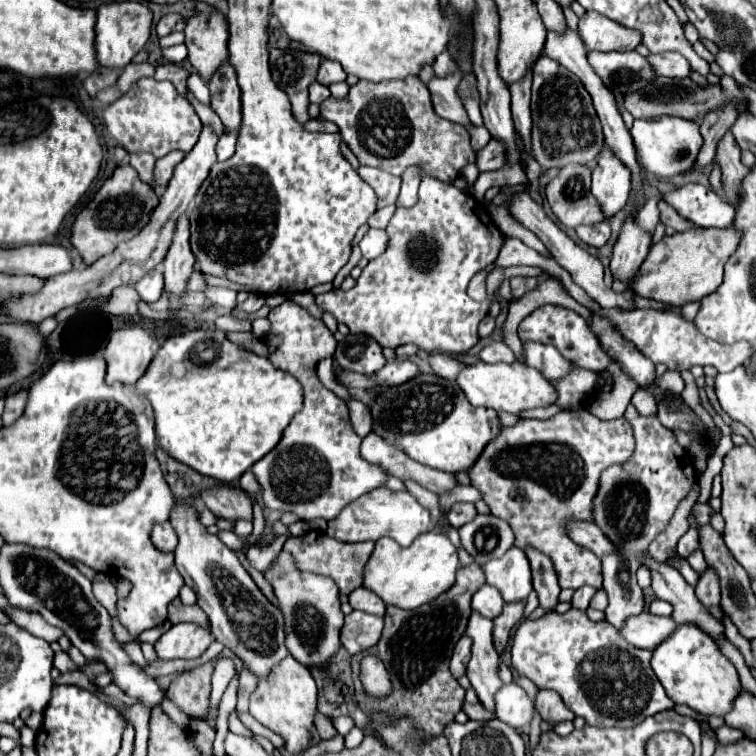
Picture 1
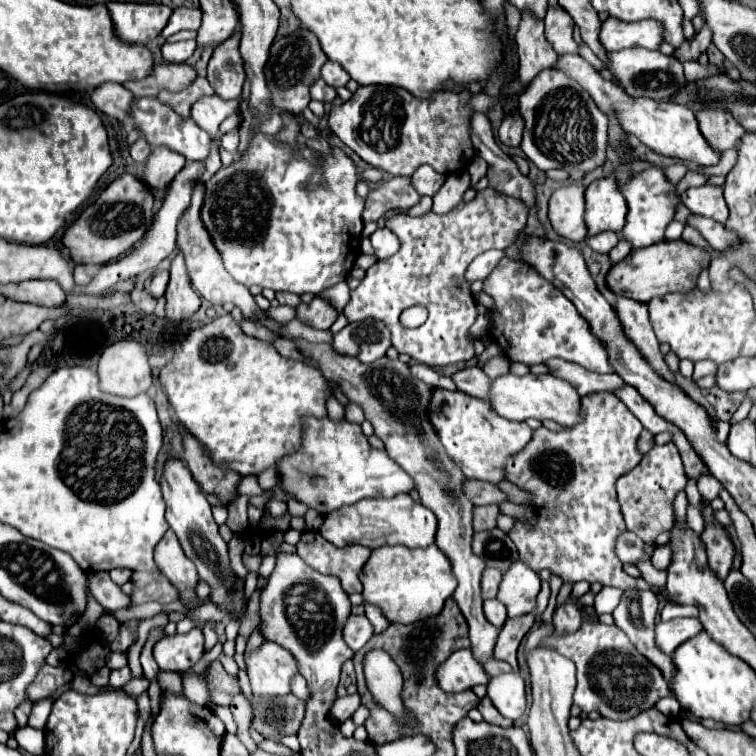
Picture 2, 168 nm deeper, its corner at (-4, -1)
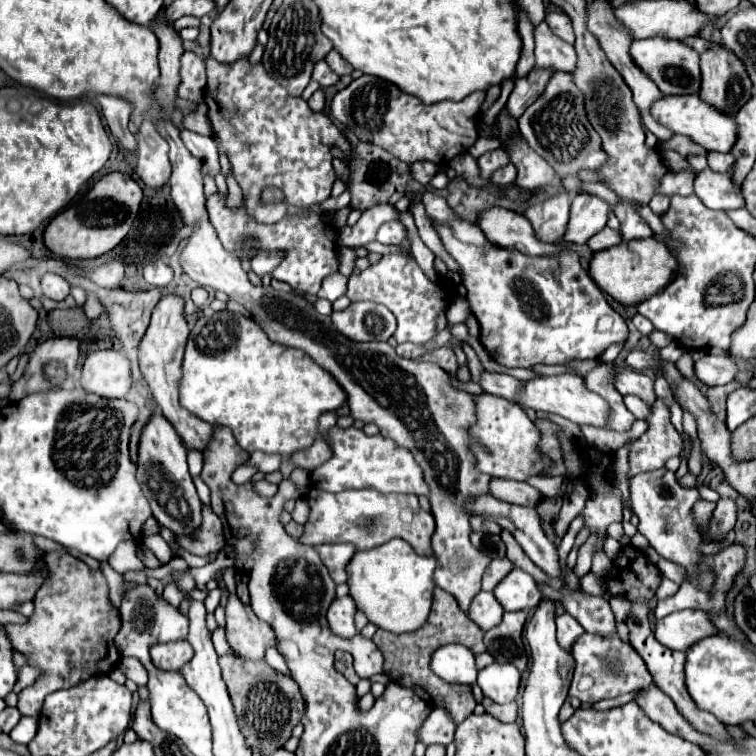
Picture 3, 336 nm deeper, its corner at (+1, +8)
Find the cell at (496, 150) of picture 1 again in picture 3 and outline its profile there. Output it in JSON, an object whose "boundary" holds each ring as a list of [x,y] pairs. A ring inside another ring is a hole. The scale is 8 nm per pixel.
{"boundary":[[[533,67],[525,77],[519,77],[515,81],[515,89],[507,101],[507,113],[511,117],[519,119],[523,115],[523,111],[543,93],[551,73],[553,71],[535,71],[535,67]]]}

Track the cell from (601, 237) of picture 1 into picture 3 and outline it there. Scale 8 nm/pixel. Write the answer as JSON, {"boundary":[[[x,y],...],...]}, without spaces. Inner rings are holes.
{"boundary":[[[605,227],[605,229],[601,229],[595,237],[591,237],[587,245],[589,245],[593,251],[601,251],[601,249],[609,249],[609,247],[613,247],[613,245],[619,245],[621,241],[623,241],[623,239],[621,239],[621,235],[619,235],[617,229]]]}

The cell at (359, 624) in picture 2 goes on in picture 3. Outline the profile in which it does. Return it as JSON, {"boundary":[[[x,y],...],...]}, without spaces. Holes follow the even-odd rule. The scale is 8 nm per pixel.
{"boundary":[[[337,597],[331,607],[327,609],[327,623],[333,635],[343,637],[343,639],[351,639],[357,635],[355,623],[353,623],[353,615],[355,615],[355,603],[351,597]]]}

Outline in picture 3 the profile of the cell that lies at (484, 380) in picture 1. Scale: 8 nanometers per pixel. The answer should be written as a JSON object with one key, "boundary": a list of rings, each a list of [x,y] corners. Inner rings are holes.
{"boundary":[[[557,375],[557,377],[539,377],[533,381],[527,381],[523,393],[517,395],[515,401],[521,401],[535,411],[557,413],[577,425],[593,425],[593,427],[603,429],[609,423],[607,401],[603,397],[595,395],[595,391],[589,391],[585,387],[585,379],[581,375]]]}

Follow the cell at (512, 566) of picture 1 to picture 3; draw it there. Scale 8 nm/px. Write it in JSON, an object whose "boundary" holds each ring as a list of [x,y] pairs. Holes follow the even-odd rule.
{"boundary":[[[517,567],[495,587],[493,593],[505,611],[533,609],[541,599],[535,579]]]}

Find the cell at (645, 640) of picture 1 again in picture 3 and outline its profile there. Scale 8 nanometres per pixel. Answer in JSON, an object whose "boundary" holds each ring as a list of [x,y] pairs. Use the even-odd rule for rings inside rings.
{"boundary":[[[675,611],[655,625],[655,639],[669,649],[687,651],[699,639],[717,635],[707,611]]]}

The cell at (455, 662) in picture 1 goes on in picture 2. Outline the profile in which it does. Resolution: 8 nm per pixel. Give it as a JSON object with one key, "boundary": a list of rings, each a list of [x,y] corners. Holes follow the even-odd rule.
{"boundary":[[[462,648],[452,652],[452,656],[438,668],[436,674],[440,688],[446,692],[462,692],[476,684],[488,684],[488,674],[484,674],[482,666],[472,658],[470,648]]]}

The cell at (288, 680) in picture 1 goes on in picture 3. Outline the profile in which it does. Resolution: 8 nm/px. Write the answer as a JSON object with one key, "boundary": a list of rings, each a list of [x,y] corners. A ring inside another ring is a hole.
{"boundary":[[[235,593],[227,599],[225,621],[227,643],[243,659],[261,661],[265,657],[265,649],[275,645],[273,629],[253,613],[251,605],[243,605]]]}

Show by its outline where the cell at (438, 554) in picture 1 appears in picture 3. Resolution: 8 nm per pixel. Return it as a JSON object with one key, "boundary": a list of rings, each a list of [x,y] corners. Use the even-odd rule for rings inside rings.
{"boundary":[[[391,539],[389,543],[383,543],[375,549],[369,551],[357,551],[347,565],[347,585],[349,585],[349,595],[355,599],[355,607],[365,613],[369,623],[373,623],[379,629],[387,629],[391,633],[407,633],[419,629],[429,615],[431,601],[433,601],[433,571],[435,571],[435,557],[421,557],[405,543],[403,539]]]}

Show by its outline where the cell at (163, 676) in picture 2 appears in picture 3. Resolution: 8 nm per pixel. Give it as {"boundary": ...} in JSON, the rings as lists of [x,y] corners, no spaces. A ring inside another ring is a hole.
{"boundary":[[[123,657],[119,663],[119,669],[123,671],[123,675],[131,681],[135,681],[137,685],[145,685],[147,683],[147,671],[143,669],[143,665],[133,659],[133,657]]]}

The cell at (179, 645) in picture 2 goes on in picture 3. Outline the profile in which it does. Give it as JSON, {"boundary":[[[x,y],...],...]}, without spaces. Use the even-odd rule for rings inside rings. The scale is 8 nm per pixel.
{"boundary":[[[173,641],[151,647],[151,661],[157,669],[163,671],[179,671],[179,667],[189,663],[191,657],[193,647],[189,645],[189,641]]]}

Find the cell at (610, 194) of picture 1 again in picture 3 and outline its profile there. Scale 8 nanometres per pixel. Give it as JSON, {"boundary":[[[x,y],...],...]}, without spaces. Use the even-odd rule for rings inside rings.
{"boundary":[[[577,195],[571,203],[571,217],[563,241],[585,245],[595,233],[599,233],[607,225],[609,211],[611,205],[607,205],[597,195]]]}

